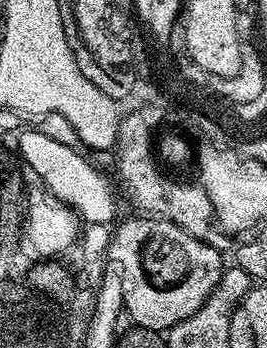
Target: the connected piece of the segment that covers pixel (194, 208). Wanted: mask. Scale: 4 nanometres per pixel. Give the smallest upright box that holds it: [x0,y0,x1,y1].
[117,109,229,247]

